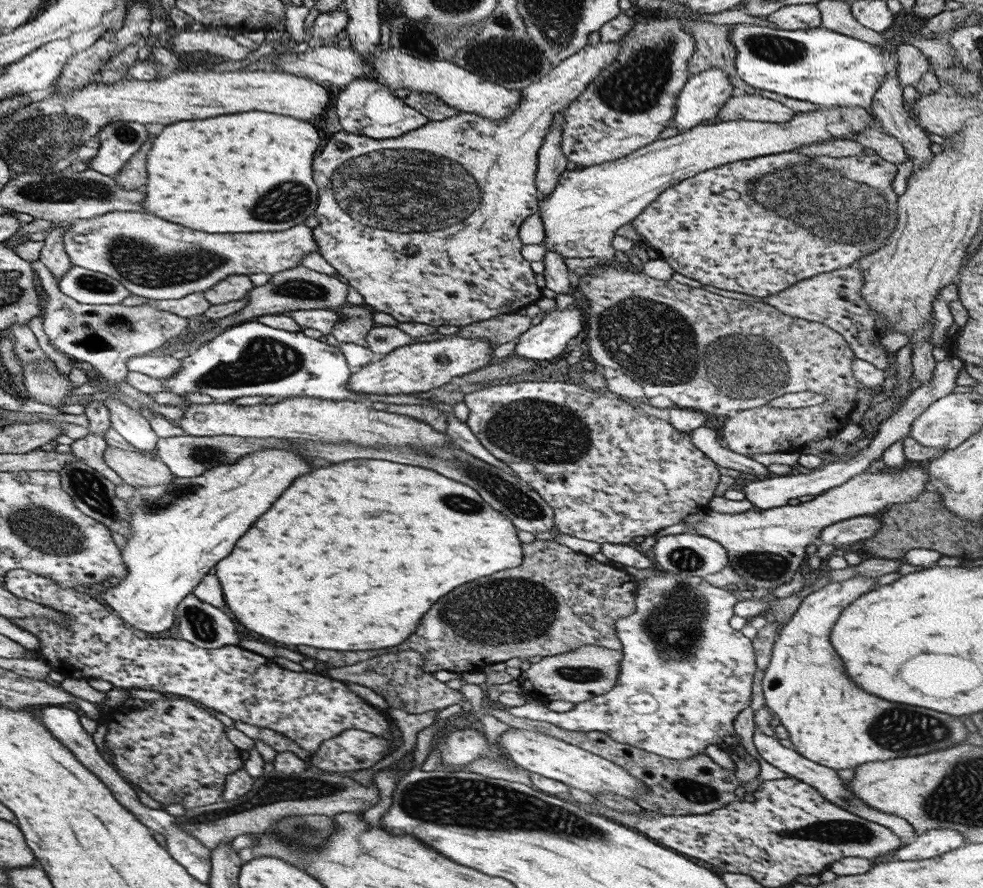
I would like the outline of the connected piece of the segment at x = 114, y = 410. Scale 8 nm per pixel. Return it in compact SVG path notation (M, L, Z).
M107 398L105 407L110 413L110 428L117 431L131 446L143 452L155 452L157 435L141 413L113 398Z

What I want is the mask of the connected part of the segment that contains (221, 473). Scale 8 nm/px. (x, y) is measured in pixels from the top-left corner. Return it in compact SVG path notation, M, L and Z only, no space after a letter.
M263 448L247 457L238 459L233 465L222 465L209 469L194 478L173 477L167 484L134 487L133 495L125 501L130 533L121 548L121 560L125 564L125 575L117 584L109 584L101 594L103 602L123 620L127 627L141 630L147 636L158 637L175 622L174 610L177 603L233 548L235 540L271 508L273 500L293 482L297 476L309 472L307 462L297 458L285 448Z

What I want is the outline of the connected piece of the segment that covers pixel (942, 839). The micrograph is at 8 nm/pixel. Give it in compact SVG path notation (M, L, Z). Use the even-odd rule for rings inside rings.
M947 828L929 830L925 834L919 834L907 844L903 844L894 852L894 860L927 860L931 856L939 856L943 852L949 852L963 844L965 838L961 838L957 832Z

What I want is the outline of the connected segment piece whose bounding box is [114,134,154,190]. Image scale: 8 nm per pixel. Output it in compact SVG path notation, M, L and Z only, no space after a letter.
M148 134L147 140L143 142L141 148L135 152L130 162L124 164L115 177L115 184L122 190L141 189L146 184L147 172L145 162L147 160L147 151L153 142L153 135Z

